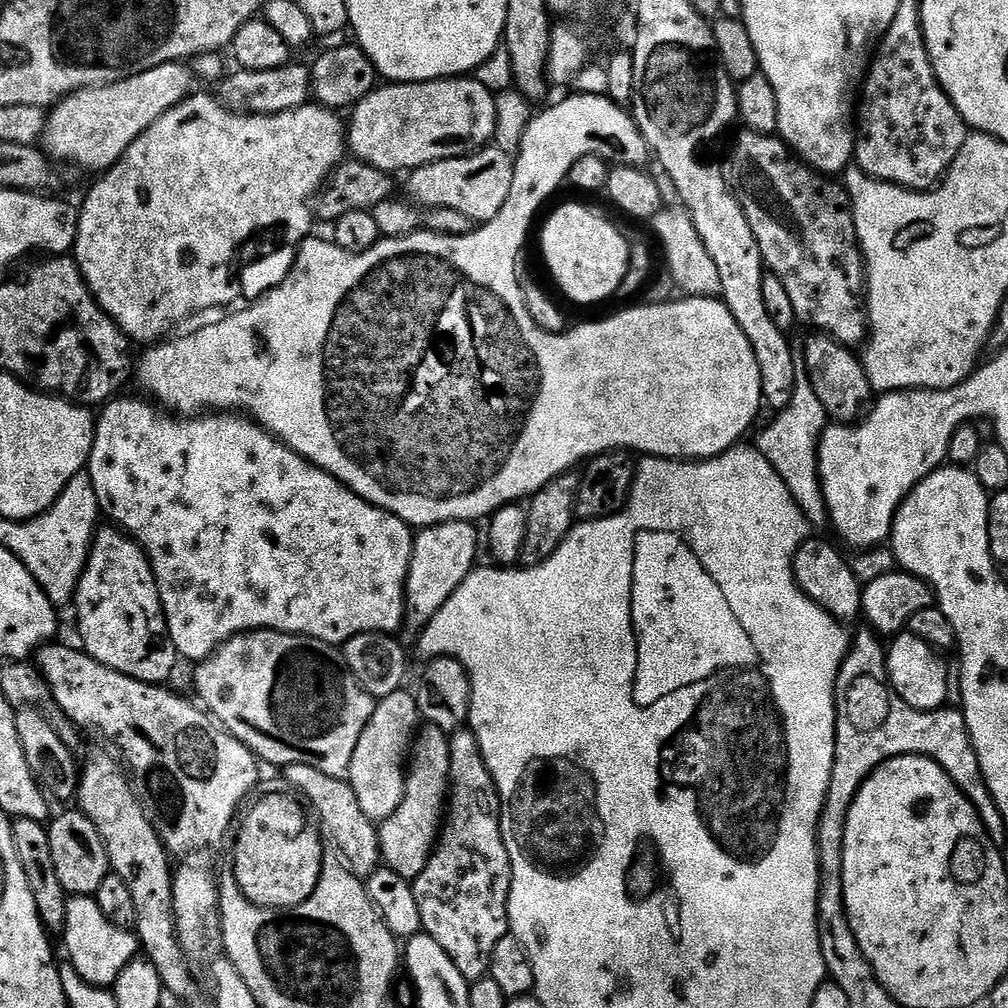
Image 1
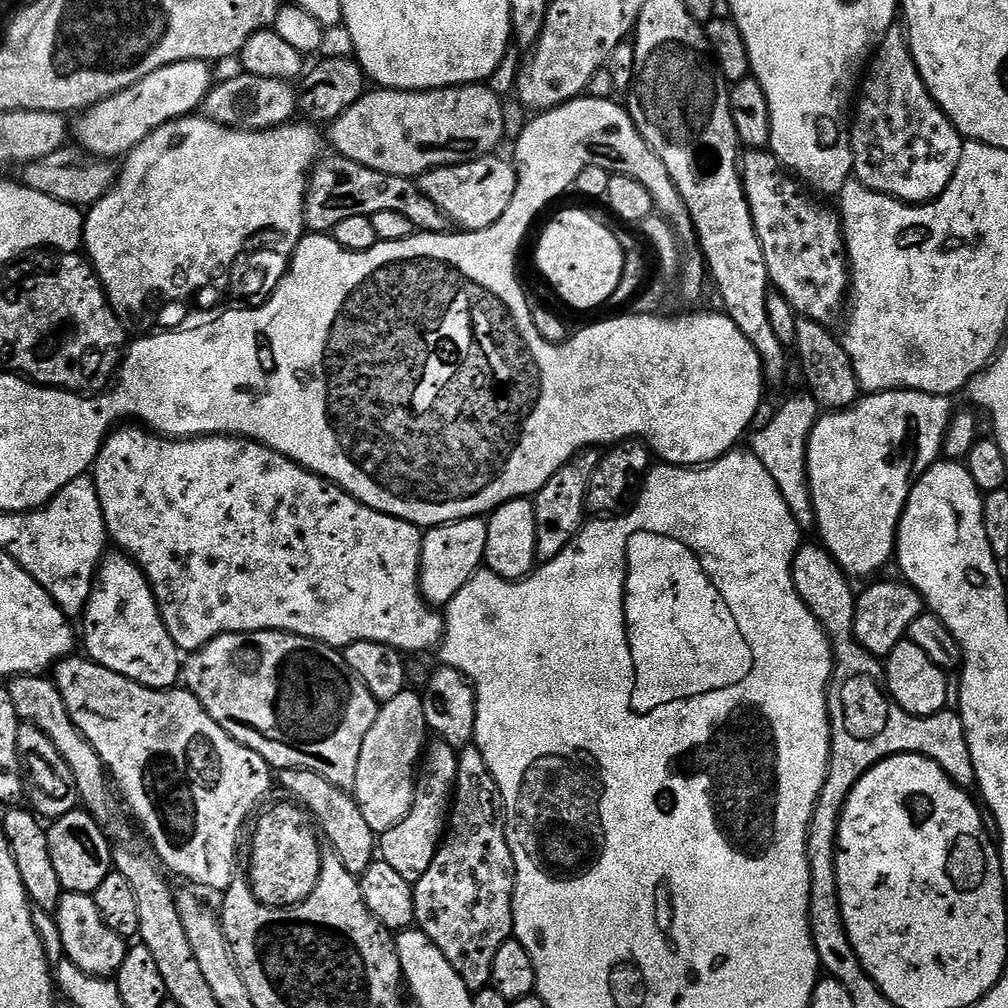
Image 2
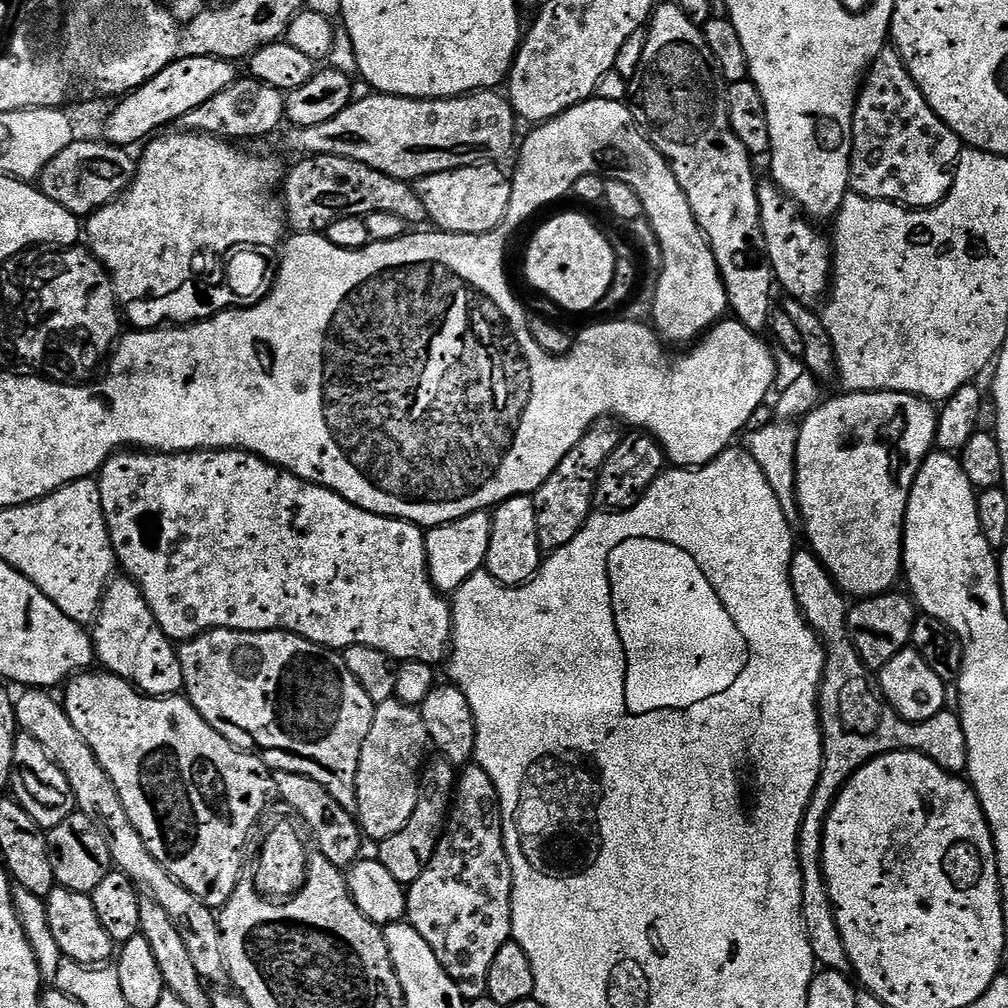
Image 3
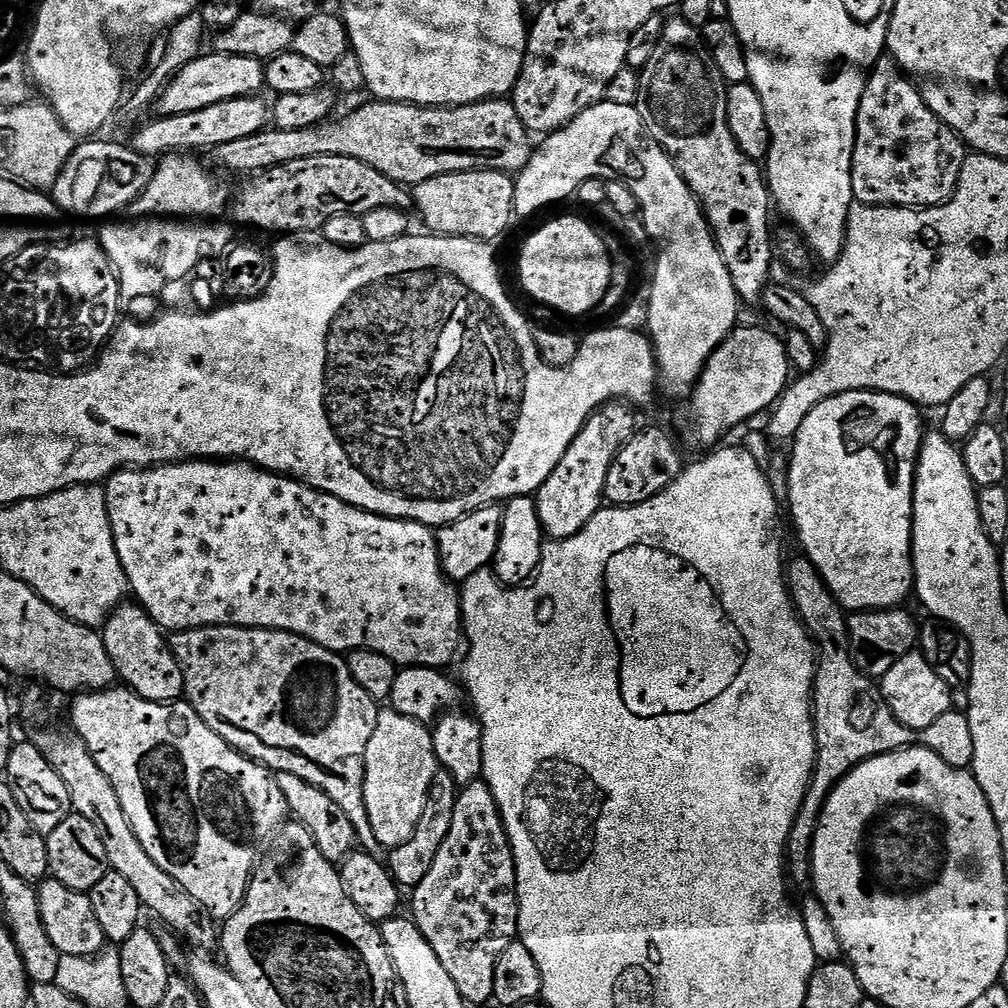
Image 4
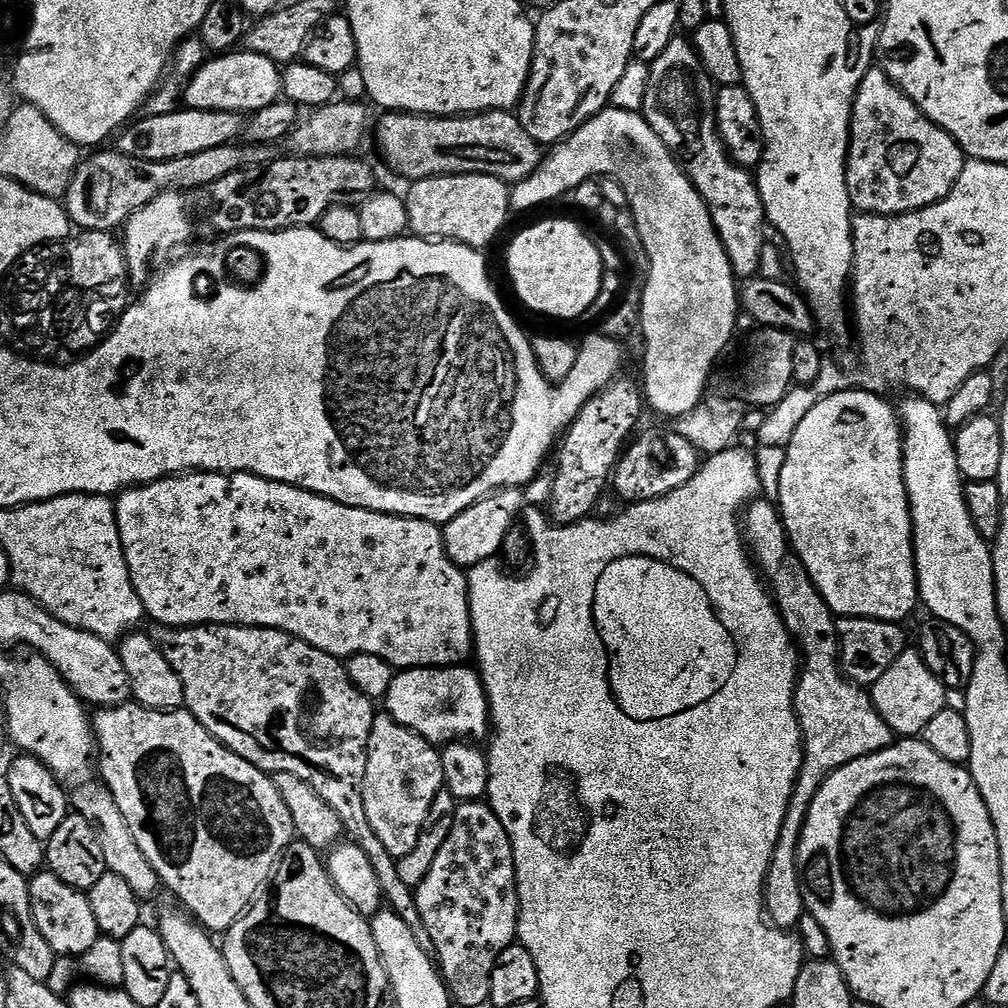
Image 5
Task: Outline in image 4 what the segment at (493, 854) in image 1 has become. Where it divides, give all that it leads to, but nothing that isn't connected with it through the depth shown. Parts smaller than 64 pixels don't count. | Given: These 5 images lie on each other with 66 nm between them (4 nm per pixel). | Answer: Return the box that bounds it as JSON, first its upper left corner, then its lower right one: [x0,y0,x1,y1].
[410,779,520,1005]

